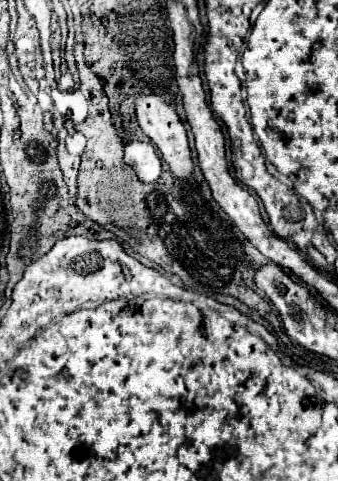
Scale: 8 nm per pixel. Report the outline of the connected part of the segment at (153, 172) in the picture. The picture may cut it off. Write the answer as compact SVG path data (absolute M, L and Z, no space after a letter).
M131 141L125 145L125 163L129 163L145 183L155 183L161 175L161 159L153 145L145 141Z

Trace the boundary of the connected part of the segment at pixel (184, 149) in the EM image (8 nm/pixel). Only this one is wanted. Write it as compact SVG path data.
M139 93L135 95L135 115L137 123L143 129L143 133L157 145L161 157L169 163L173 175L177 179L189 179L193 173L193 163L191 163L191 151L187 143L187 131L185 125L181 123L177 111L165 101L165 97L155 95L155 93Z

